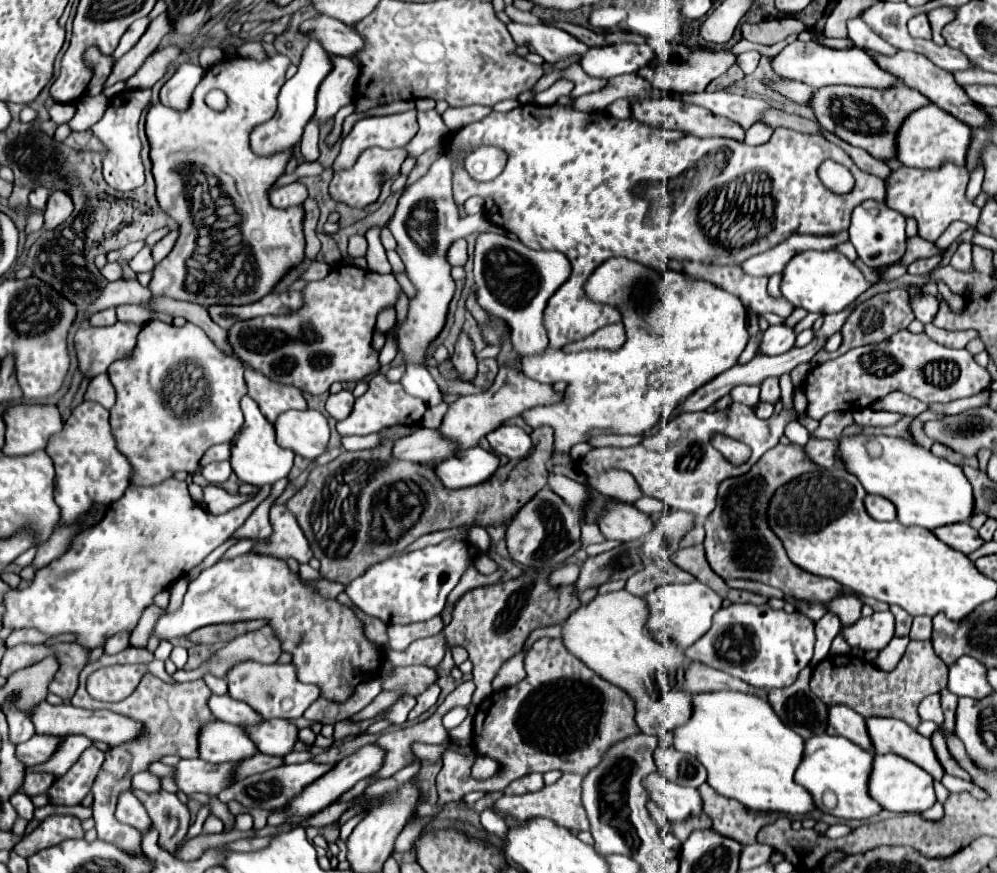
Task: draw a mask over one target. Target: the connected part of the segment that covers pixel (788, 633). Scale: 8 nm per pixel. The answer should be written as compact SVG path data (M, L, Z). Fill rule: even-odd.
M731 604L715 612L709 632L689 646L685 656L711 668L729 672L751 686L773 690L787 688L797 680L799 672L813 658L813 646L815 622L799 610L789 614L785 610L773 610L767 604Z

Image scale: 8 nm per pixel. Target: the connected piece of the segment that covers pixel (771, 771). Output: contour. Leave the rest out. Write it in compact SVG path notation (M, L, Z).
M705 692L695 694L693 698L693 716L687 724L679 726L675 732L675 748L687 754L693 754L707 770L709 786L725 798L733 798L741 802L745 808L761 810L761 812L777 812L777 814L791 814L791 816L805 816L815 810L815 802L811 794L795 784L793 774L797 764L803 758L803 738L797 732L791 732L767 700L761 700L751 694L743 692Z

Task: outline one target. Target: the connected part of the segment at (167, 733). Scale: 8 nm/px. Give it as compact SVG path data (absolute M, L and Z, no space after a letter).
M129 646L125 648L123 652L115 654L115 656L101 656L97 662L93 664L87 664L79 676L79 688L71 700L73 706L79 706L79 708L89 708L89 710L97 710L97 708L107 708L111 712L123 712L127 714L129 718L135 718L139 722L145 724L147 728L147 734L133 740L133 742L127 742L127 744L121 744L121 746L115 746L107 752L105 756L105 762L101 766L101 772L93 784L93 794L95 794L95 800L93 800L93 818L95 818L95 830L97 830L97 836L99 840L103 842L113 842L115 846L119 846L119 850L127 852L127 854L139 854L139 846L141 846L141 832L133 826L127 826L127 824L121 824L117 818L115 818L115 806L117 806L117 798L123 790L127 790L131 786L131 776L137 774L137 772L143 772L151 762L159 760L161 756L165 754L175 754L179 758L199 758L199 732L201 732L201 726L203 724L209 724L209 722L215 722L215 716L211 716L211 708L207 708L207 700L211 698L211 690L207 688L207 684L203 680L195 680L195 682L183 682L183 684L165 684L163 680L159 680L157 676L153 674L145 674L143 680L139 682L137 690L117 702L117 704L109 704L109 702L99 702L95 698L91 698L85 690L85 680L89 674L93 674L95 670L103 668L103 666L109 666L109 664L147 664L151 662L151 652L147 652L145 648L135 648L135 646Z

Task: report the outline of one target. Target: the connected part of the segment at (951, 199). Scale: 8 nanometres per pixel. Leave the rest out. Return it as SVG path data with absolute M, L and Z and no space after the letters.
M945 164L937 170L917 170L903 166L887 180L889 208L901 212L903 216L913 216L919 224L919 236L935 242L953 220L963 220L969 226L977 226L981 210L965 198L967 182L969 170L955 164Z

